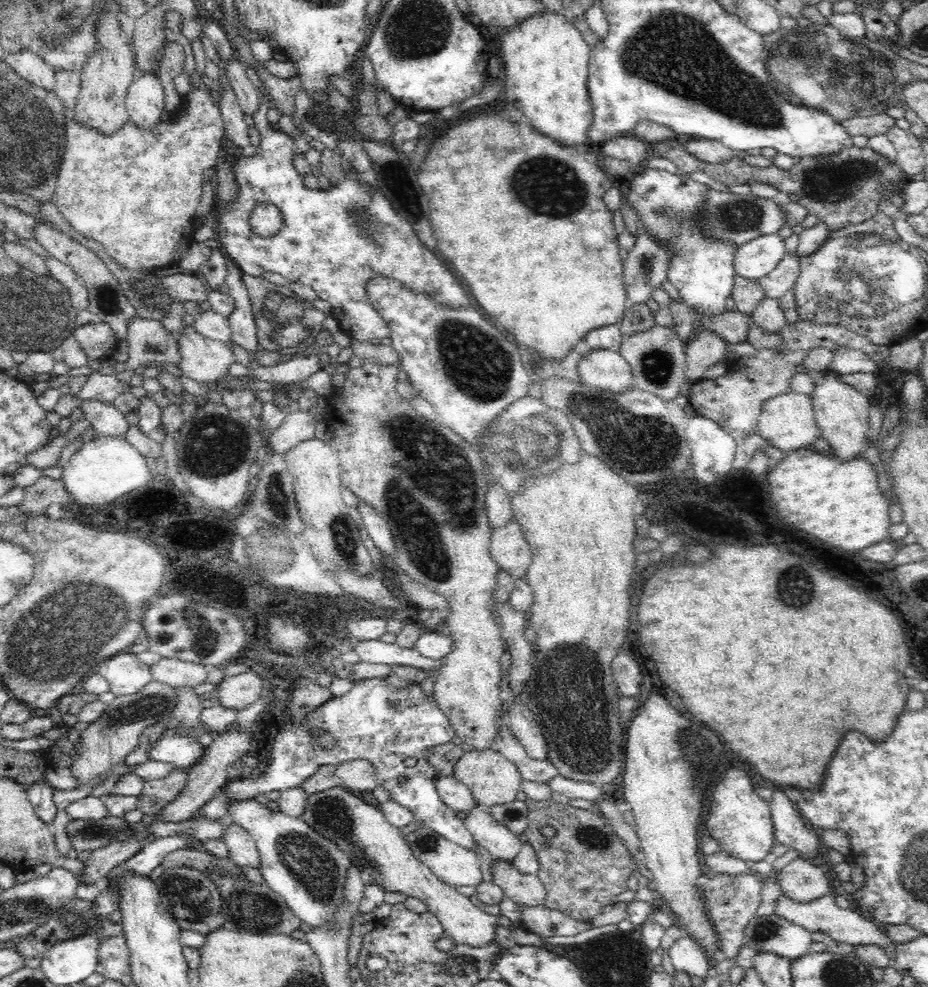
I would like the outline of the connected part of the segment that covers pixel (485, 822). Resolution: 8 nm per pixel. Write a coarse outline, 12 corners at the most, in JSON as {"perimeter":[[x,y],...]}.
{"perimeter":[[476,805],[463,820],[466,829],[494,859],[513,861],[523,845]]}

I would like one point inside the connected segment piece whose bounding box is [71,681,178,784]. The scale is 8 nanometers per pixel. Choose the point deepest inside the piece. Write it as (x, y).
(105, 743)

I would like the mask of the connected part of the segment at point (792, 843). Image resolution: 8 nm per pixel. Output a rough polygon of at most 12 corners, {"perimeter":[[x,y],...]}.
{"perimeter":[[783,791],[772,793],[769,807],[775,844],[797,850],[812,861],[818,831],[804,822]]}

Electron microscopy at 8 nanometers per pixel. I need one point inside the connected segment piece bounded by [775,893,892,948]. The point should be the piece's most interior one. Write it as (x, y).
(851, 925)

